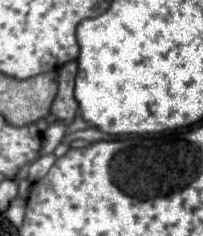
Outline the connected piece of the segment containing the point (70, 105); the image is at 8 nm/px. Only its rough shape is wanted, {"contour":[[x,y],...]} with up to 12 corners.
{"contour":[[76,62],[58,68],[50,114],[66,124],[78,110]]}

